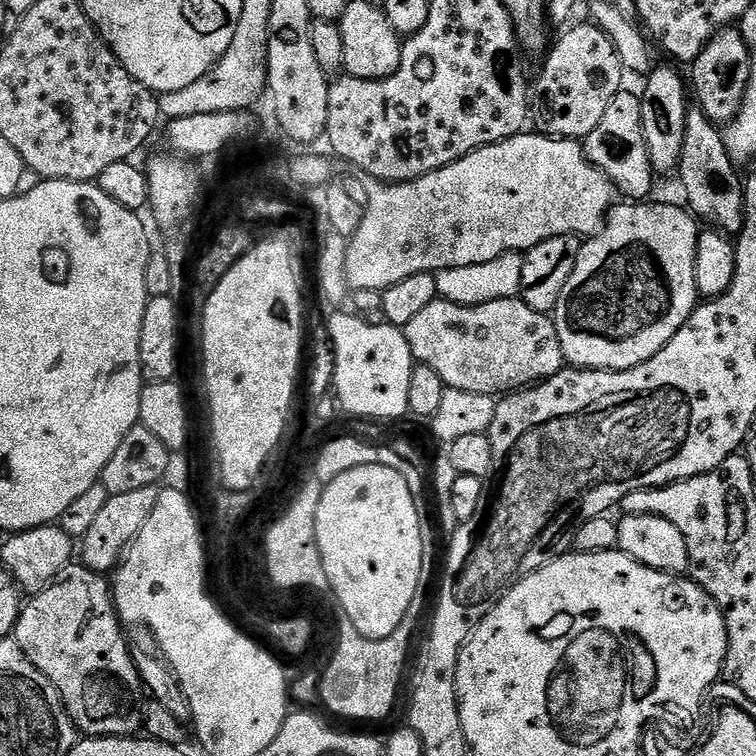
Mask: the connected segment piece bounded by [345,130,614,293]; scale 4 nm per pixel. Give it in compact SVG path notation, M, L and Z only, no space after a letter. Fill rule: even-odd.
M528 130L519 136L511 136L497 144L491 144L485 148L474 150L470 154L466 154L464 161L459 160L442 170L434 170L417 180L407 180L401 184L385 184L384 181L376 180L373 176L364 176L368 204L364 208L362 226L358 226L358 230L348 240L345 272L348 275L349 289L365 288L366 290L383 293L384 289L394 286L398 282L403 282L405 278L414 278L414 274L444 272L448 268L461 267L462 261L474 264L494 262L494 258L498 258L507 252L518 252L521 254L528 252L534 246L538 246L538 242L546 242L546 238L554 238L555 236L579 236L587 238L595 236L600 231L614 204L614 199L612 200L614 189L606 178L606 174L602 174L602 170L598 170L589 162L581 141L562 140L554 136L537 134L535 131L532 131L532 133L531 131Z

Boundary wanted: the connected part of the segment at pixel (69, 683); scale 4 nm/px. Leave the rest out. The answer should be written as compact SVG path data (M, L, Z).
M79 562L69 564L62 574L58 574L58 578L54 578L49 588L31 597L21 607L20 616L16 619L16 644L24 651L28 661L42 674L46 674L46 678L50 678L62 698L64 709L76 725L77 733L85 737L135 737L144 723L145 705L140 704L140 699L145 699L146 689L140 680L140 671L136 669L133 649L128 649L123 630L109 581L101 573L91 572Z

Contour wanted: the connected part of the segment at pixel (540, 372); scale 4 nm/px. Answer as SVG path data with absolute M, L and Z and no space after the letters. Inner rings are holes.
M438 298L422 309L402 331L406 342L410 342L415 363L430 366L430 370L437 372L438 378L442 378L448 388L466 390L470 394L500 398L507 393L550 379L566 364L562 346L558 342L555 319L549 313L530 310L530 306L526 306L526 302L519 298L495 300L474 306Z

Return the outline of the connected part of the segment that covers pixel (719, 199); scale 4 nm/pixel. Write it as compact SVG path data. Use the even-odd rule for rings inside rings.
M689 107L678 177L692 215L725 234L739 234L744 225L744 180L736 171L737 165L726 150L723 131L701 108Z

